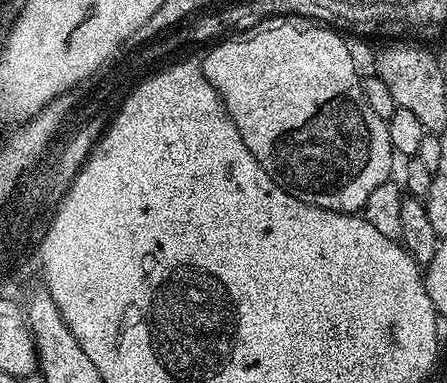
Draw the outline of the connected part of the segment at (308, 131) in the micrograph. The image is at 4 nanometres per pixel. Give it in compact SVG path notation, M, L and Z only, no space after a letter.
M273 23L270 29L257 29L246 32L249 41L234 43L233 45L222 45L221 49L209 57L208 74L213 84L217 85L219 99L225 105L225 112L228 113L239 135L243 135L243 143L247 143L247 151L255 155L257 162L263 166L278 183L286 189L297 194L298 199L306 201L309 205L330 209L336 213L357 213L364 210L368 196L379 183L390 180L393 169L395 154L391 147L389 138L389 127L386 121L379 119L371 106L367 104L367 95L363 95L361 86L362 74L357 74L357 65L353 62L353 53L349 45L340 37L342 34L333 27L322 27L317 23Z

